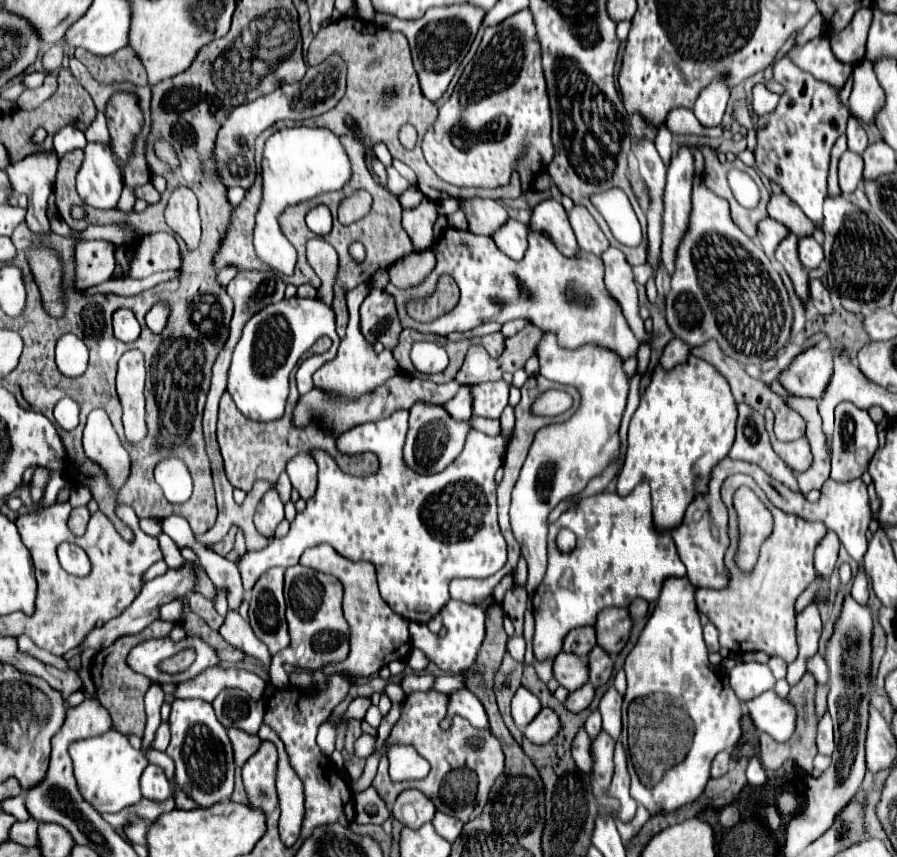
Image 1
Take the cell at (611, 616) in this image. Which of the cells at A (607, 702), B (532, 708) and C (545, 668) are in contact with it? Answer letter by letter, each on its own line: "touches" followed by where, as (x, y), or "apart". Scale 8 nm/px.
A: apart
B: apart
C: apart

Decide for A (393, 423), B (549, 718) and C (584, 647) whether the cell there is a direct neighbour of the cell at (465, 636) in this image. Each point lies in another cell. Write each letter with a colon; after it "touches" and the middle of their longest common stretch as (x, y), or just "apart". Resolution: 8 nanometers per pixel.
A: touches (417, 622)
B: apart
C: apart

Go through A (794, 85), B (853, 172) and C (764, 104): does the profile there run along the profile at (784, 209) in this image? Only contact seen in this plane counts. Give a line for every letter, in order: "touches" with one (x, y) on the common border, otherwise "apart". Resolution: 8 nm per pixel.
A: touches (801, 211)
B: apart
C: apart

